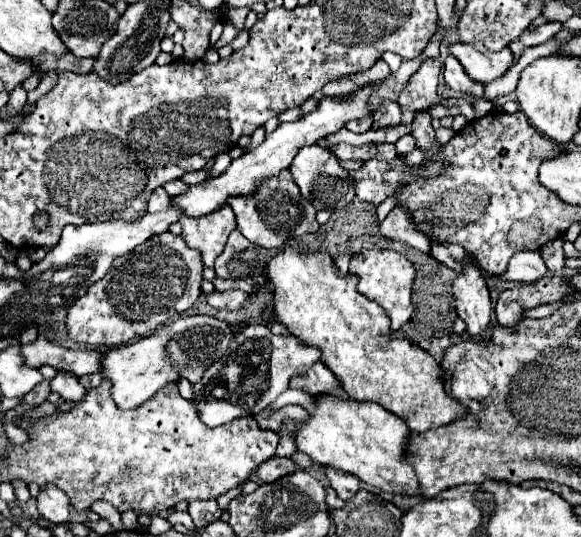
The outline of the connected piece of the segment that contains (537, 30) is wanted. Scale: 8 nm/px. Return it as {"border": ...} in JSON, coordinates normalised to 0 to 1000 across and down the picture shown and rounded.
{"border":[[[940,41],[933,48],[912,48],[905,52],[885,78],[878,78],[878,93],[885,97],[885,112],[895,108],[898,93],[909,86],[923,86],[923,82],[936,82],[943,74],[950,74],[964,56],[967,56],[967,41]]]}

